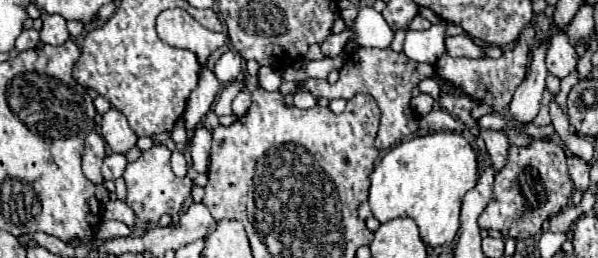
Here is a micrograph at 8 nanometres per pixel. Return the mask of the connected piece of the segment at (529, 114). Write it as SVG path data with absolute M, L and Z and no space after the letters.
M546 43L532 51L528 75L516 87L514 97L508 105L510 115L516 123L532 123L532 119L538 115L540 99L542 99L542 91L544 91L544 79L548 73L546 63L544 63L544 55L546 55Z

